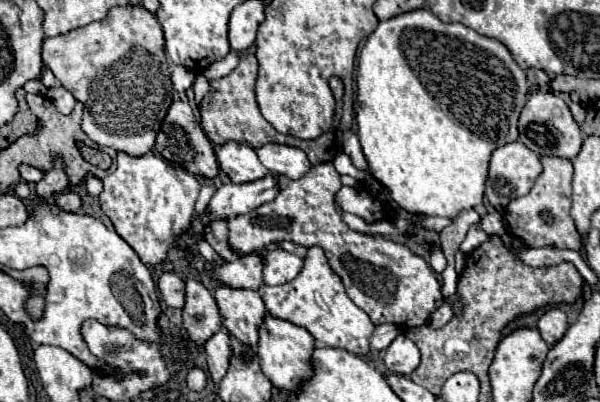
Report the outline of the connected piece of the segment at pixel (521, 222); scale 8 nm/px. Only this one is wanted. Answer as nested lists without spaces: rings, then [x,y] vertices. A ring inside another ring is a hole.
[[[543,156],[541,158],[543,172],[535,180],[531,192],[527,196],[511,200],[505,208],[505,222],[509,226],[509,234],[525,242],[527,246],[557,246],[557,248],[569,248],[579,250],[581,248],[581,236],[577,232],[575,220],[571,218],[571,178],[573,178],[573,164],[567,158],[559,156]],[[541,210],[549,210],[555,220],[553,224],[545,224],[539,218]]]

